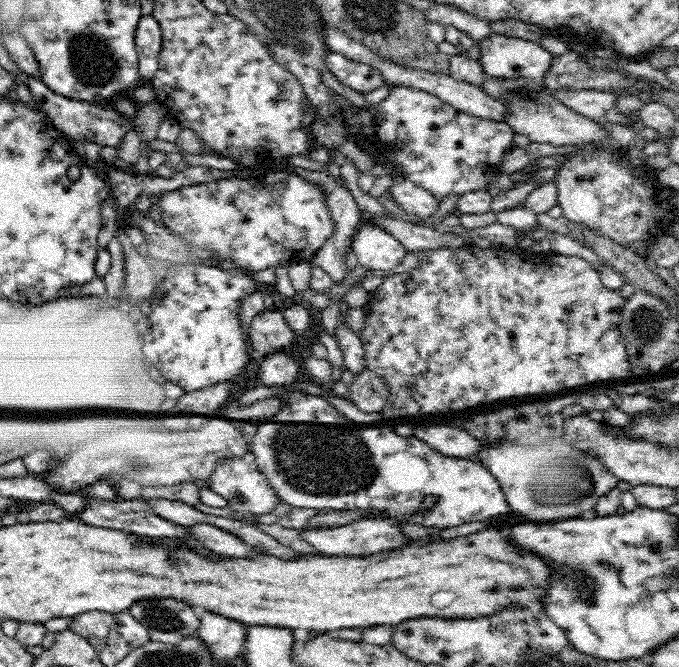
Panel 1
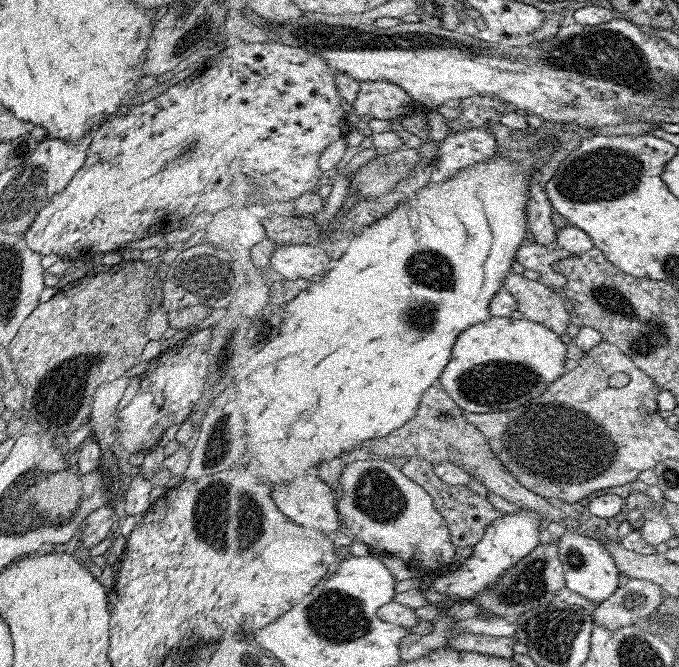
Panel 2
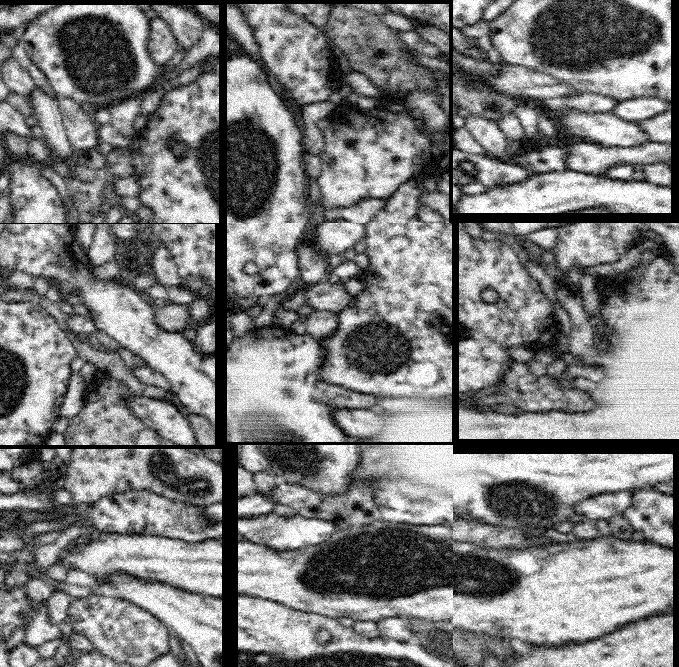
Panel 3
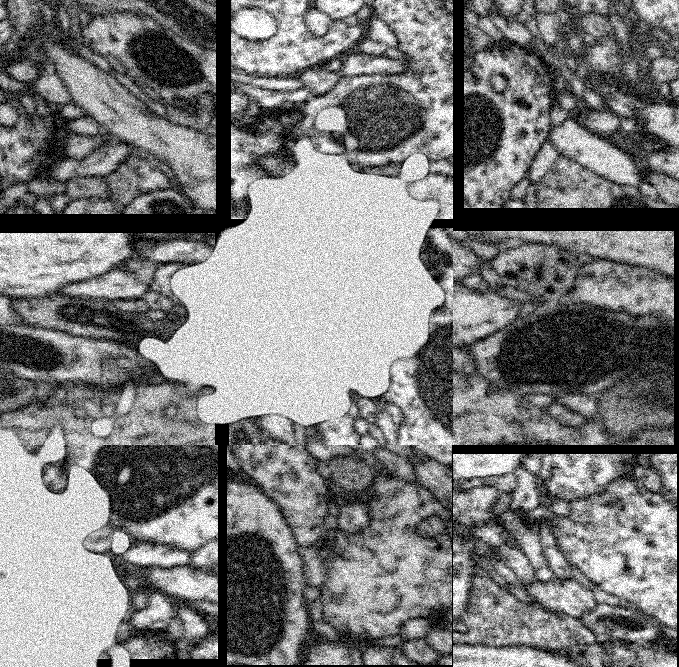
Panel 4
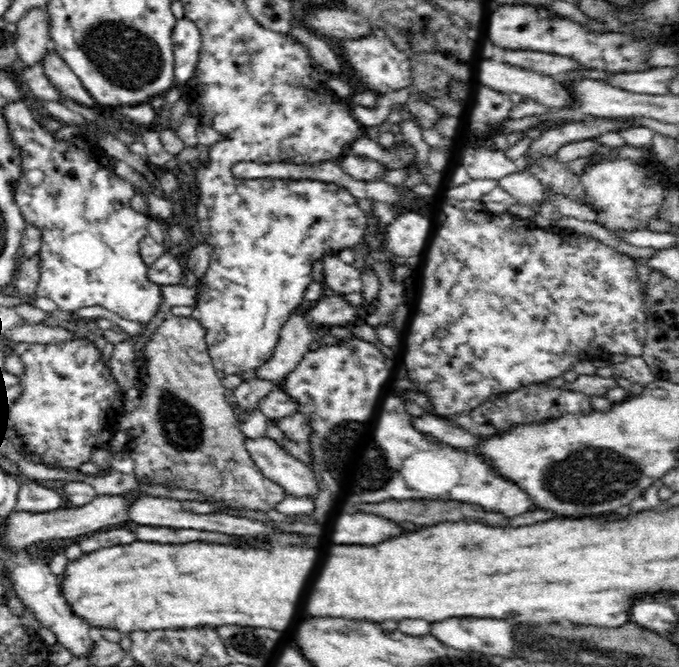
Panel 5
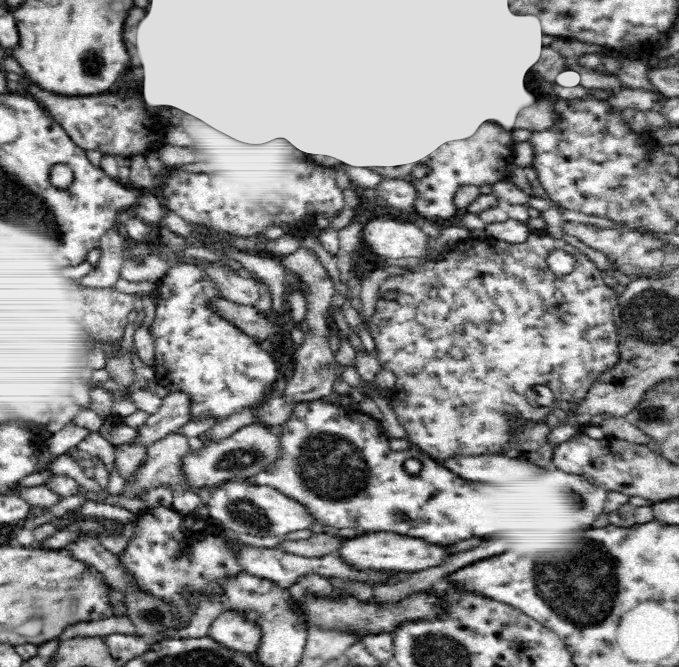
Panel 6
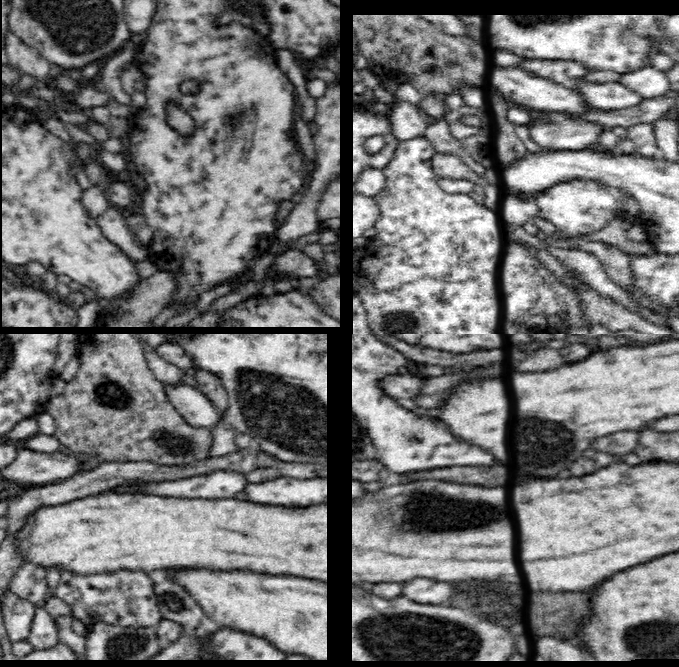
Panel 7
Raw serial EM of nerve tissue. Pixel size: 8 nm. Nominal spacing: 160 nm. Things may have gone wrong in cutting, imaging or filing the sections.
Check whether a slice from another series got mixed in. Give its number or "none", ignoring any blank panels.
2

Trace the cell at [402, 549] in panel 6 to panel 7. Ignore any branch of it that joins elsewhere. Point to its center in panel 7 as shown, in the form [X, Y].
[285, 491]

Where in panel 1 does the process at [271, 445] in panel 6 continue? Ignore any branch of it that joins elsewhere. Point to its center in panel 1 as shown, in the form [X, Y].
[150, 458]

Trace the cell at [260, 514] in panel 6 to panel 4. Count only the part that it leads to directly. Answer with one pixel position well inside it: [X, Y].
[603, 157]

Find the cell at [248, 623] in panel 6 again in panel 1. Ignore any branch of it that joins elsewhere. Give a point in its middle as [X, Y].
[225, 637]

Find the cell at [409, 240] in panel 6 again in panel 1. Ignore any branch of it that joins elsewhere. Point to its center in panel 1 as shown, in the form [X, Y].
[375, 249]

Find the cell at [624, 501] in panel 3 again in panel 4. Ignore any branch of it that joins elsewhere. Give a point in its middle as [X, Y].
[130, 283]

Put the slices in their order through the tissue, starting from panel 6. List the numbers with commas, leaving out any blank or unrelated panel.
6, 1, 5, 7, 3, 4

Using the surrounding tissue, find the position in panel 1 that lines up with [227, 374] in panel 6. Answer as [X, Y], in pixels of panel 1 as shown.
[228, 381]

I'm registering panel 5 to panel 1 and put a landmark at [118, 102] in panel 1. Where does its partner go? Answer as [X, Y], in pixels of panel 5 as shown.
[150, 103]

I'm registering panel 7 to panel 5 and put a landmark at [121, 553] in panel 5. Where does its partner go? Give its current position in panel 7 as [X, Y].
[48, 512]

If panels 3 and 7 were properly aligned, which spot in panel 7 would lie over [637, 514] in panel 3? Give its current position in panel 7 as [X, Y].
[633, 447]

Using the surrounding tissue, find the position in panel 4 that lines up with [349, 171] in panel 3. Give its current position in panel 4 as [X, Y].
[353, 605]

